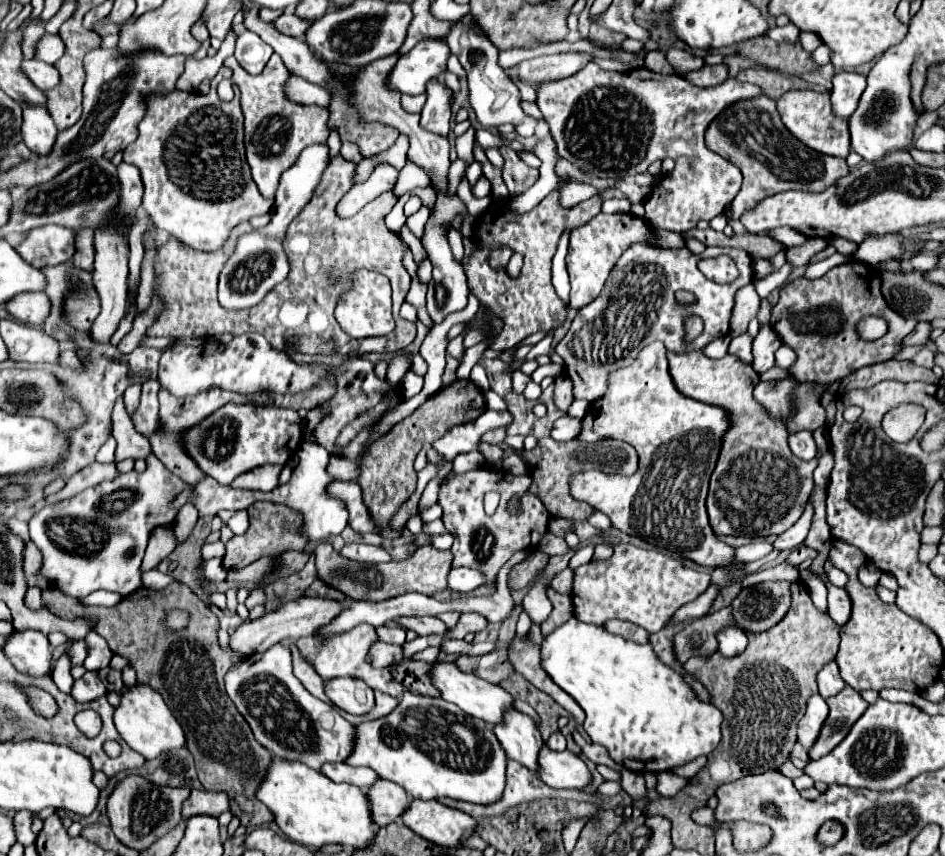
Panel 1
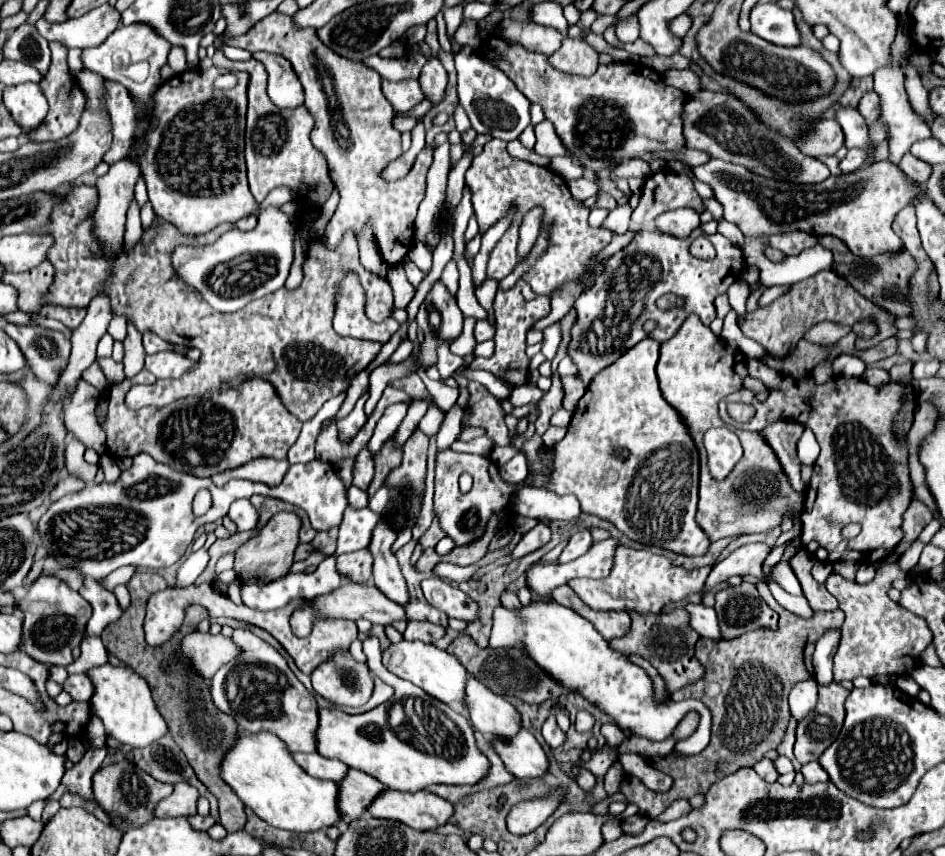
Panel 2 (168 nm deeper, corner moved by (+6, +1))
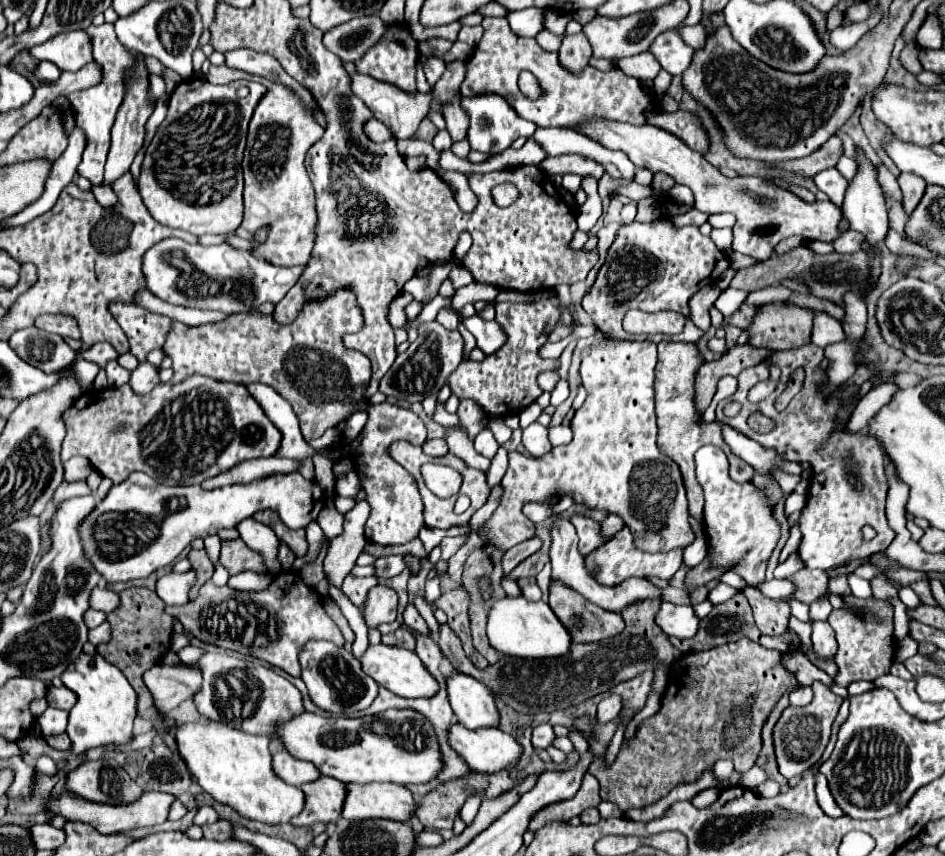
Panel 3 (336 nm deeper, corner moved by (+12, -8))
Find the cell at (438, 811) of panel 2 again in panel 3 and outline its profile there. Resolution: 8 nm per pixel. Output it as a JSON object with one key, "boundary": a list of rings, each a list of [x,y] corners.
{"boundary":[[[348,783],[346,787],[346,803],[342,805],[342,817],[348,821],[356,819],[394,819],[408,821],[416,801],[412,793],[394,783]]]}

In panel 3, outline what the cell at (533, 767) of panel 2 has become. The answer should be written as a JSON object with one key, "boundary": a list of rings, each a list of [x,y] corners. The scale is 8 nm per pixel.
{"boundary":[[[454,723],[448,729],[448,743],[472,771],[484,773],[502,771],[504,767],[516,763],[522,755],[518,741],[496,727],[480,727],[478,731],[470,731],[462,727],[462,723]]]}

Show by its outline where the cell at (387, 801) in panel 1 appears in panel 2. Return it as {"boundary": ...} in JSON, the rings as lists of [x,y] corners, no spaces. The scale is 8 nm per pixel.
{"boundary":[[[348,770],[346,778],[340,782],[342,822],[350,824],[362,816],[368,816],[372,798],[376,798],[376,794],[382,794],[384,790],[388,790],[388,786],[382,786],[382,782],[376,782],[376,778],[372,778],[370,774]]]}

